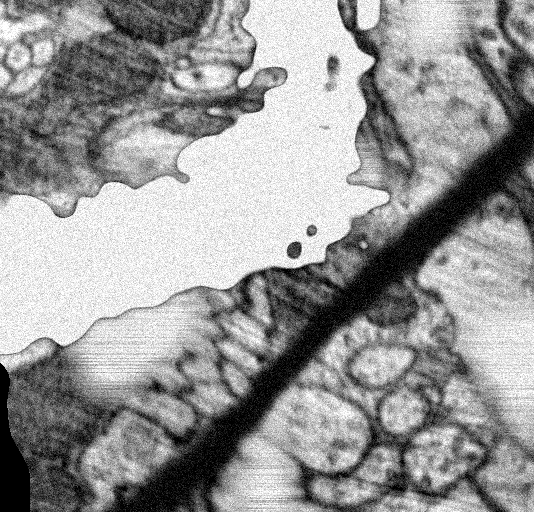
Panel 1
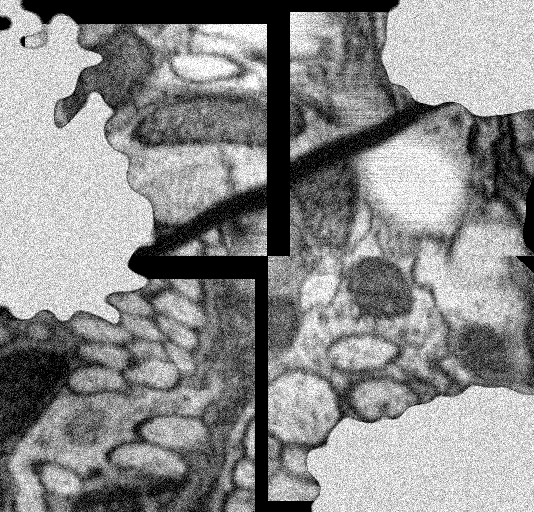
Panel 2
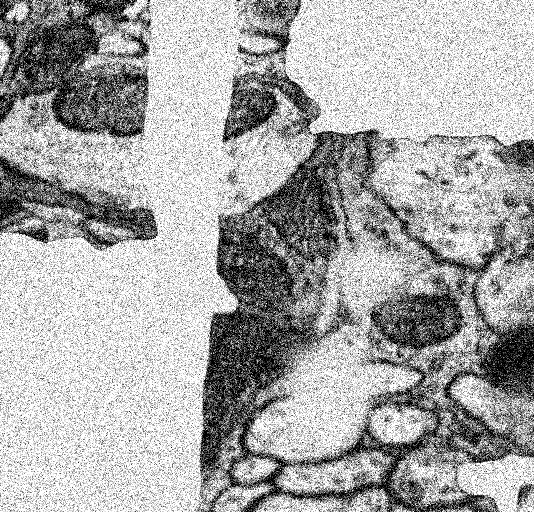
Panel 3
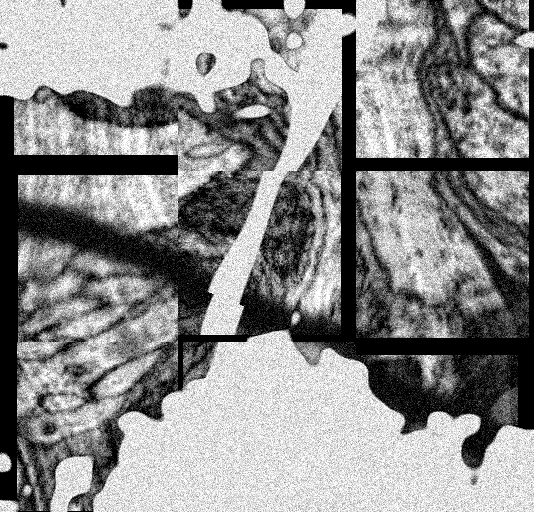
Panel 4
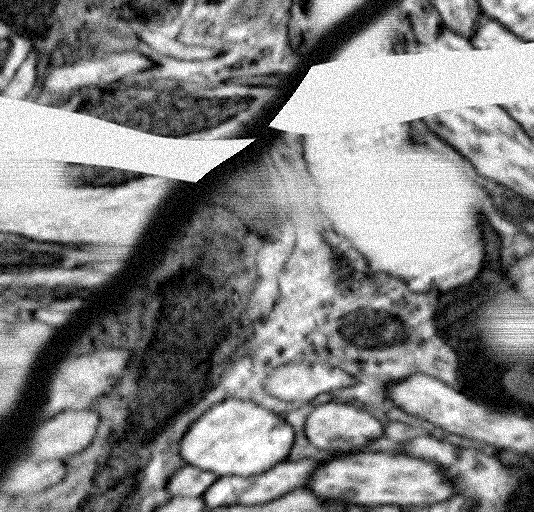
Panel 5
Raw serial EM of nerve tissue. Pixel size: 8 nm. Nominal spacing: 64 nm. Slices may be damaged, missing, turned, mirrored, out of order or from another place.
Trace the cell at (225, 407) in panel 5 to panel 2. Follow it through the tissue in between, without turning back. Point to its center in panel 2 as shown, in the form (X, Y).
(298, 407)

